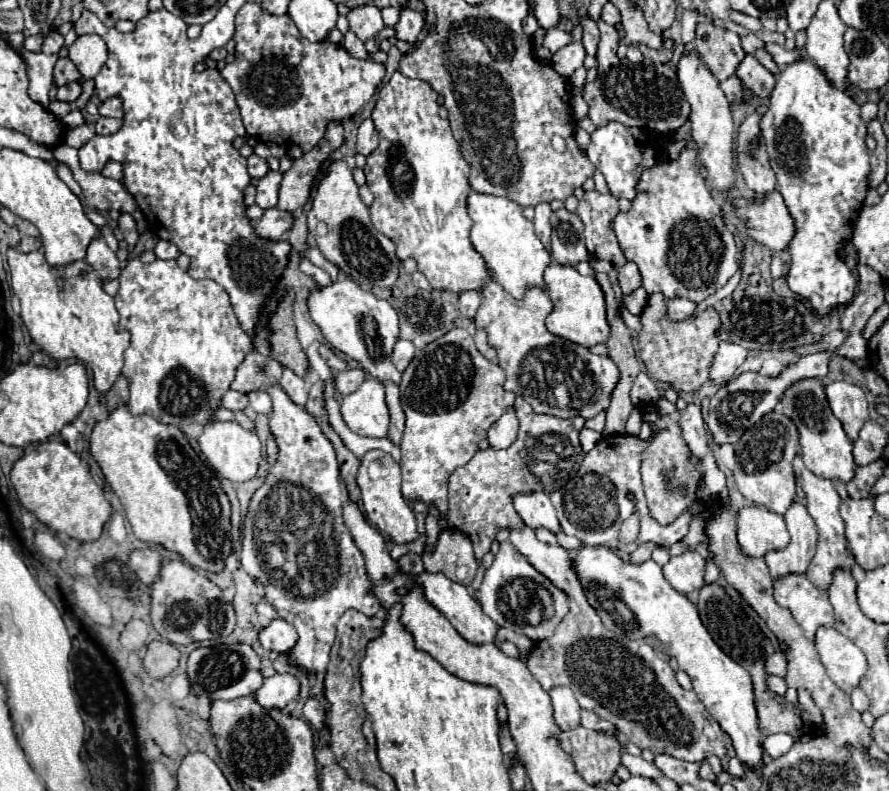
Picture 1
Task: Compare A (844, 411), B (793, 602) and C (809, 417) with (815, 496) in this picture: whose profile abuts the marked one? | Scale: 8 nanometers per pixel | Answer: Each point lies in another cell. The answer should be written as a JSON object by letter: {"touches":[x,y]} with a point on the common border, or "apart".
{"A":"apart","B":{"touches":[814,584]},"C":{"touches":[811,470]}}

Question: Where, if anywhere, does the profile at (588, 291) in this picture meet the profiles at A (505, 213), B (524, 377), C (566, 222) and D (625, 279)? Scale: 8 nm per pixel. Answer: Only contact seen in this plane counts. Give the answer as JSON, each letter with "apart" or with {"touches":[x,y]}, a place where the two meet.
{"A":{"touches":[544,273]},"B":{"touches":[557,334]},"C":{"touches":[563,264]},"D":"apart"}

